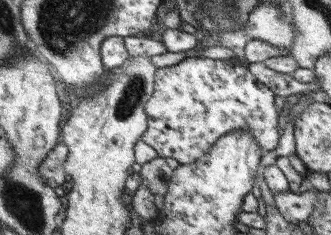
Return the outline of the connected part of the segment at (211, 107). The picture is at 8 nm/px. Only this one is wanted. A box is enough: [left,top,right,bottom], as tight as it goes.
[141,57,281,164]

